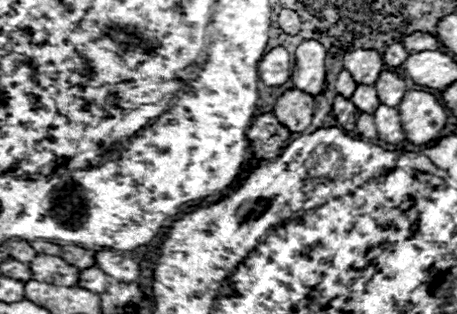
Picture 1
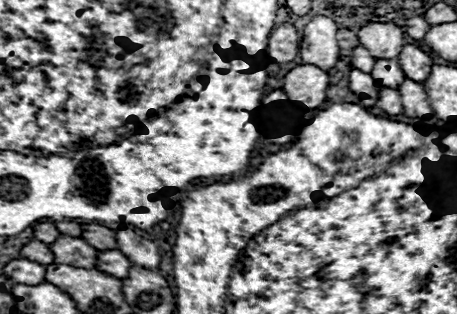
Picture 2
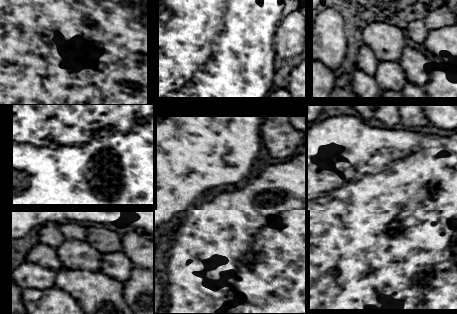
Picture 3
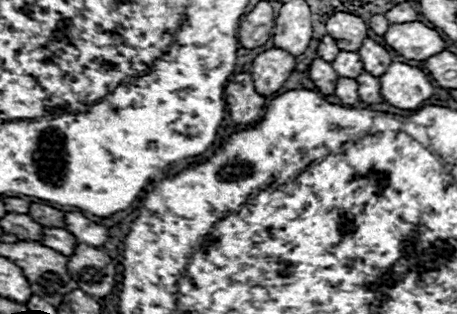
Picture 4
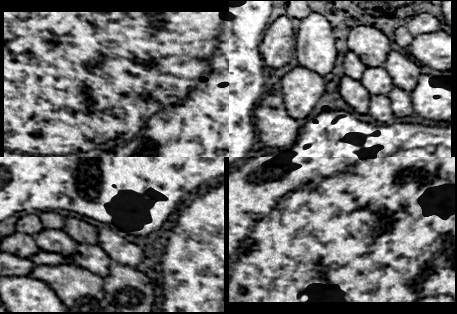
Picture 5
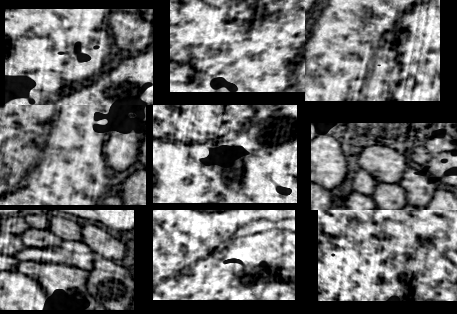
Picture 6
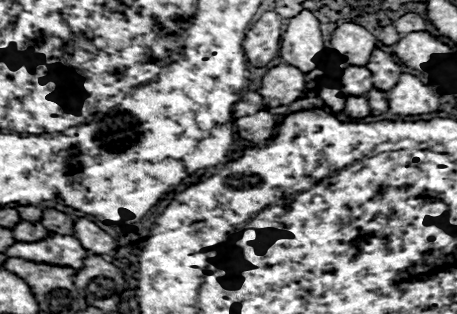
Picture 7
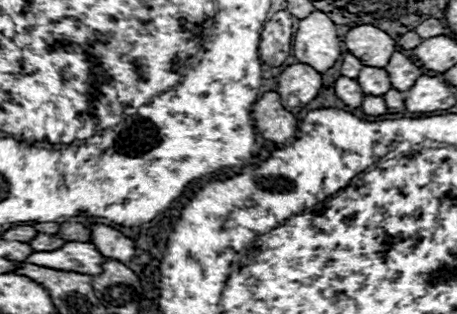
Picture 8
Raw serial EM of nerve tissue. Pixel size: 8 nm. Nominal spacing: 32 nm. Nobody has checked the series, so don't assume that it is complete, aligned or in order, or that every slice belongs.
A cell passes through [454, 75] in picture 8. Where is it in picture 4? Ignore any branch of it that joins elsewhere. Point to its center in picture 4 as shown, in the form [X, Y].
[451, 73]

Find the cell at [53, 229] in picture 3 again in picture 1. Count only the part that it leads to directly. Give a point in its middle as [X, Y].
[22, 251]

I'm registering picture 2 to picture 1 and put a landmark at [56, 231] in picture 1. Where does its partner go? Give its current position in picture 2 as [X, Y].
[83, 210]

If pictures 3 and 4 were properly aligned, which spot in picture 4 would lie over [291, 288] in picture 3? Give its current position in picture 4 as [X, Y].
[241, 274]

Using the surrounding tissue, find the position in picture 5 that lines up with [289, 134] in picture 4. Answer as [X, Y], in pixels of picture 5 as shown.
[325, 153]

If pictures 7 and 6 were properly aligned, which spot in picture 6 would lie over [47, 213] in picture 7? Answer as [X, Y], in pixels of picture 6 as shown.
[52, 220]

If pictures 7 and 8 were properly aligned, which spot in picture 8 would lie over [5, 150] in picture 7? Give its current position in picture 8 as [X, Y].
[32, 170]

